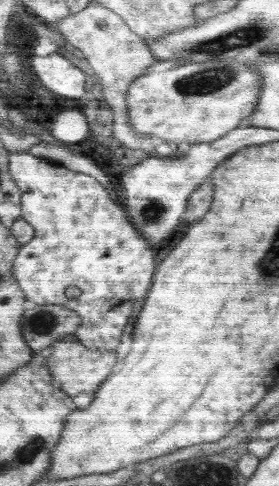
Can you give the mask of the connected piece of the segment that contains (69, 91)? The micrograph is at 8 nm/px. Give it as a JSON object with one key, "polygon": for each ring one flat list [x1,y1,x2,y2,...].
{"polygon":[[59,51,46,57,31,57,31,67,51,95,57,93,67,99,79,99,86,93,87,74]]}

